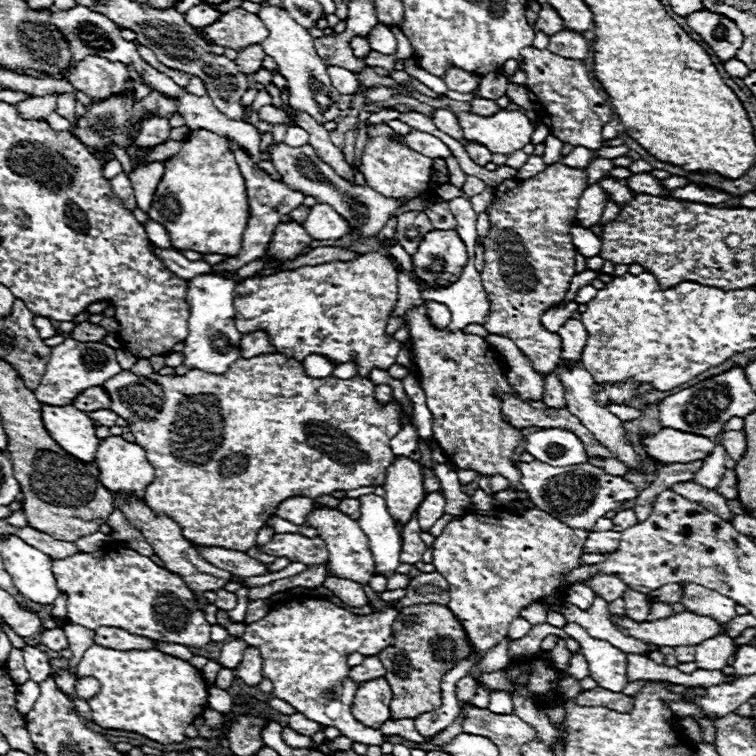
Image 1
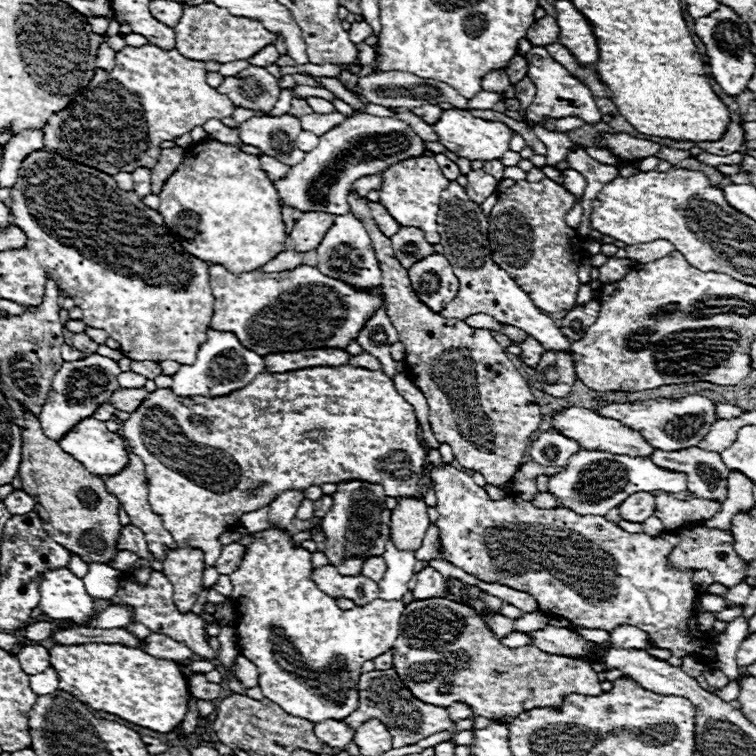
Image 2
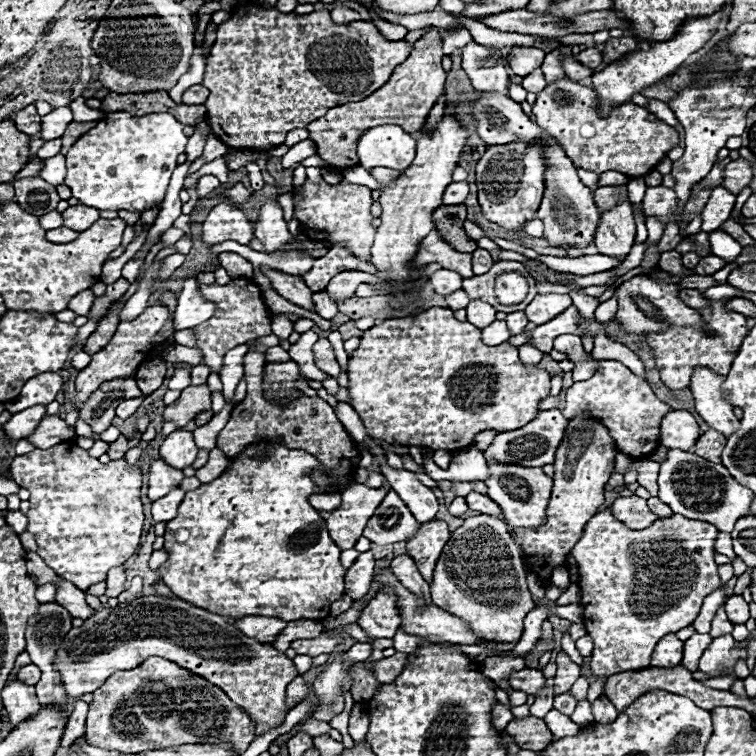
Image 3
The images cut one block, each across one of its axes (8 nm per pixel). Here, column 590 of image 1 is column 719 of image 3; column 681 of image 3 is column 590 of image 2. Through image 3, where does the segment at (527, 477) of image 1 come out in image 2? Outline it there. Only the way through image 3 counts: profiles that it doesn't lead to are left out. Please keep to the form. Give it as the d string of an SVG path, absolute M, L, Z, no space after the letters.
M580 450L574 454L564 470L550 478L548 492L554 494L562 506L574 510L576 514L592 514L592 516L606 516L610 508L620 506L628 494L636 492L684 492L686 490L686 476L672 474L668 470L660 470L652 464L650 458L632 458L610 454L602 450Z

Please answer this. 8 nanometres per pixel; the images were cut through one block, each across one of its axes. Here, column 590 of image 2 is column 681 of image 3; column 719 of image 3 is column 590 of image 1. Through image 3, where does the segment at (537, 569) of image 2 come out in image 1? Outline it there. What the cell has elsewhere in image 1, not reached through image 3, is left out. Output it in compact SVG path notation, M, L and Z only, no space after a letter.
M594 574L592 578L588 578L584 582L578 582L578 584L584 584L588 588L592 588L606 602L614 602L614 600L622 598L624 592L628 590L624 580L616 578L614 574Z

